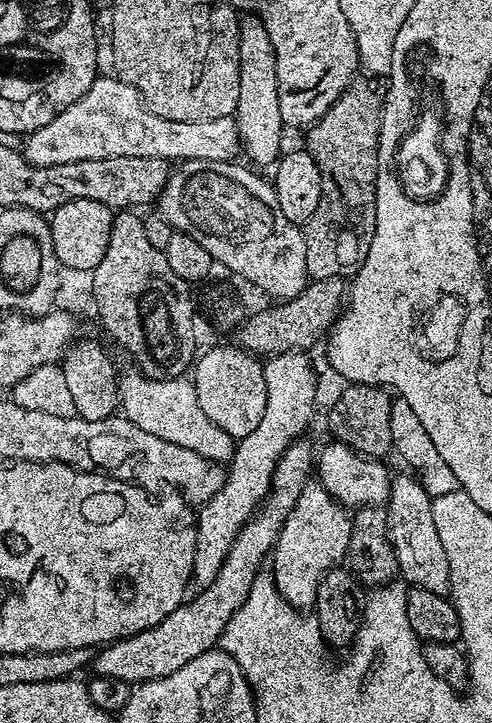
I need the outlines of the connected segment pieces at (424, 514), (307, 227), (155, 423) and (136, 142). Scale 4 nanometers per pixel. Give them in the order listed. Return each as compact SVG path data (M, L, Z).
M407 475L392 476L392 485L386 501L388 538L397 560L398 576L405 585L422 590L434 590L434 594L443 596L448 592L450 566L446 562L446 549L442 547L438 530L434 527L432 497L428 496L415 475Z
M360 74L352 79L342 90L342 94L326 110L321 120L307 129L308 151L318 165L318 174L322 174L322 199L318 210L302 226L306 242L306 270L312 280L322 278L348 278L355 273L368 253L372 241L372 227L376 221L376 171L378 170L378 138L380 137L380 120L384 116L385 93L375 79Z
M131 370L119 377L120 402L122 415L134 426L139 426L154 438L166 438L166 442L174 442L174 446L182 446L186 450L194 450L207 460L228 462L232 459L234 441L222 426L210 422L198 406L198 394L195 383L188 378L169 378L167 380L151 380L139 371Z
M101 75L82 94L78 102L74 102L62 114L42 126L37 132L27 133L28 140L22 145L22 151L31 164L50 166L51 164L65 164L66 162L80 162L94 158L118 158L119 156L137 156L138 158L162 158L169 162L183 162L185 160L209 160L229 162L237 159L242 145L238 126L232 116L226 118L210 118L202 122L174 122L161 116L156 116L149 108L144 106L140 95L126 82L122 82L115 75Z

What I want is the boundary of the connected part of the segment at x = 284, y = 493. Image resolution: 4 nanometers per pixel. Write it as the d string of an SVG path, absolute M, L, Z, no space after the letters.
M304 438L293 440L292 445L286 451L280 453L276 469L272 475L272 489L268 492L268 497L256 509L256 513L253 516L245 519L244 525L238 530L238 534L226 554L223 566L218 570L215 580L210 584L203 585L199 589L200 593L193 600L192 597L185 599L184 603L179 604L166 619L158 622L154 627L142 630L133 636L126 636L122 640L113 640L111 644L103 645L94 656L94 665L96 664L95 675L118 678L130 686L145 684L148 680L157 680L166 674L172 674L174 670L178 670L178 666L184 666L186 662L190 662L190 658L196 658L198 654L203 652L211 652L219 645L220 635L222 630L226 628L226 622L236 613L238 606L244 601L244 596L250 590L250 586L255 582L257 576L261 575L262 568L260 568L260 563L263 560L265 563L269 559L276 539L280 536L282 526L302 490L302 486L309 483L310 476L308 474L311 470L313 473L314 470L314 464L312 468L314 448L312 452L311 446L305 440Z

